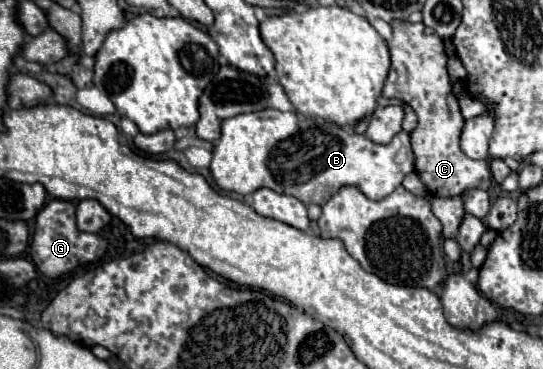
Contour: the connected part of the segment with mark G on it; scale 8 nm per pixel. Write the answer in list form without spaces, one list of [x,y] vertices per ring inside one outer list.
[[[51,200],[35,220],[35,232],[31,242],[31,258],[39,272],[47,278],[59,278],[81,264],[99,260],[105,254],[107,242],[97,234],[79,232],[75,228],[75,204],[65,200]]]

